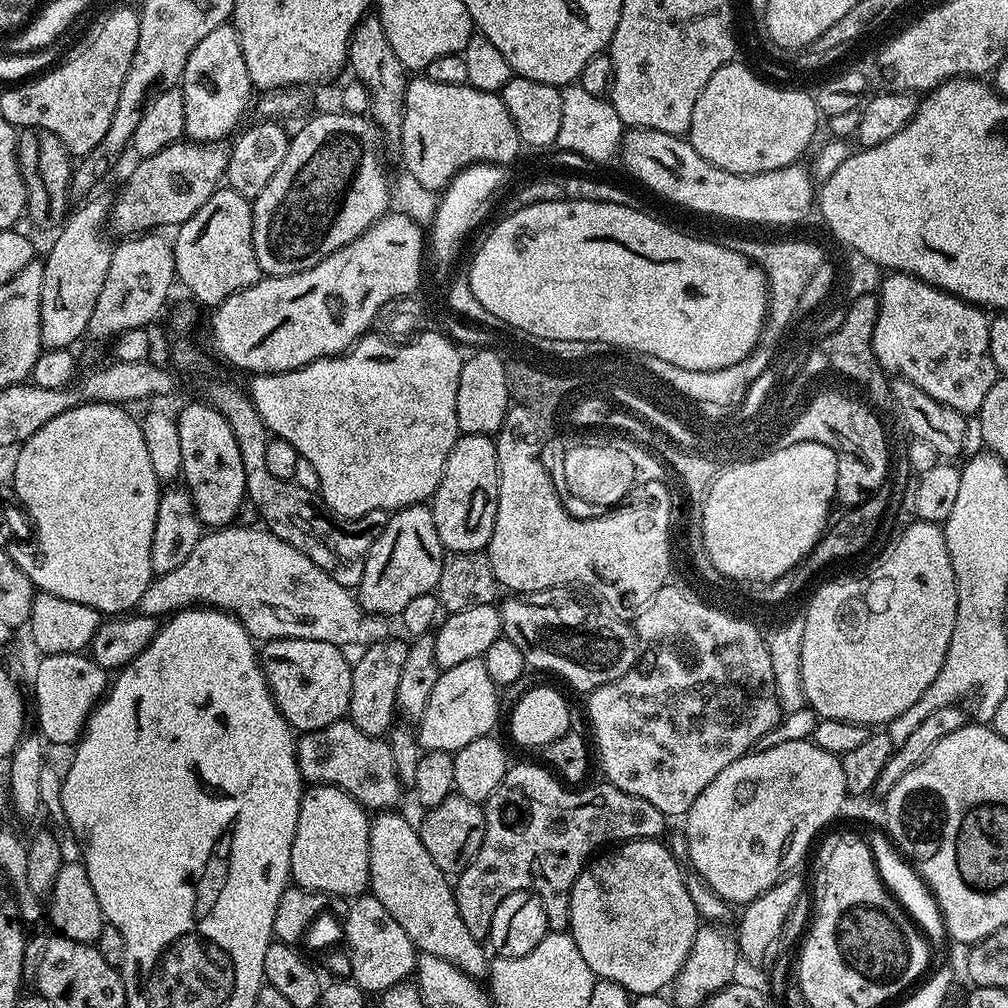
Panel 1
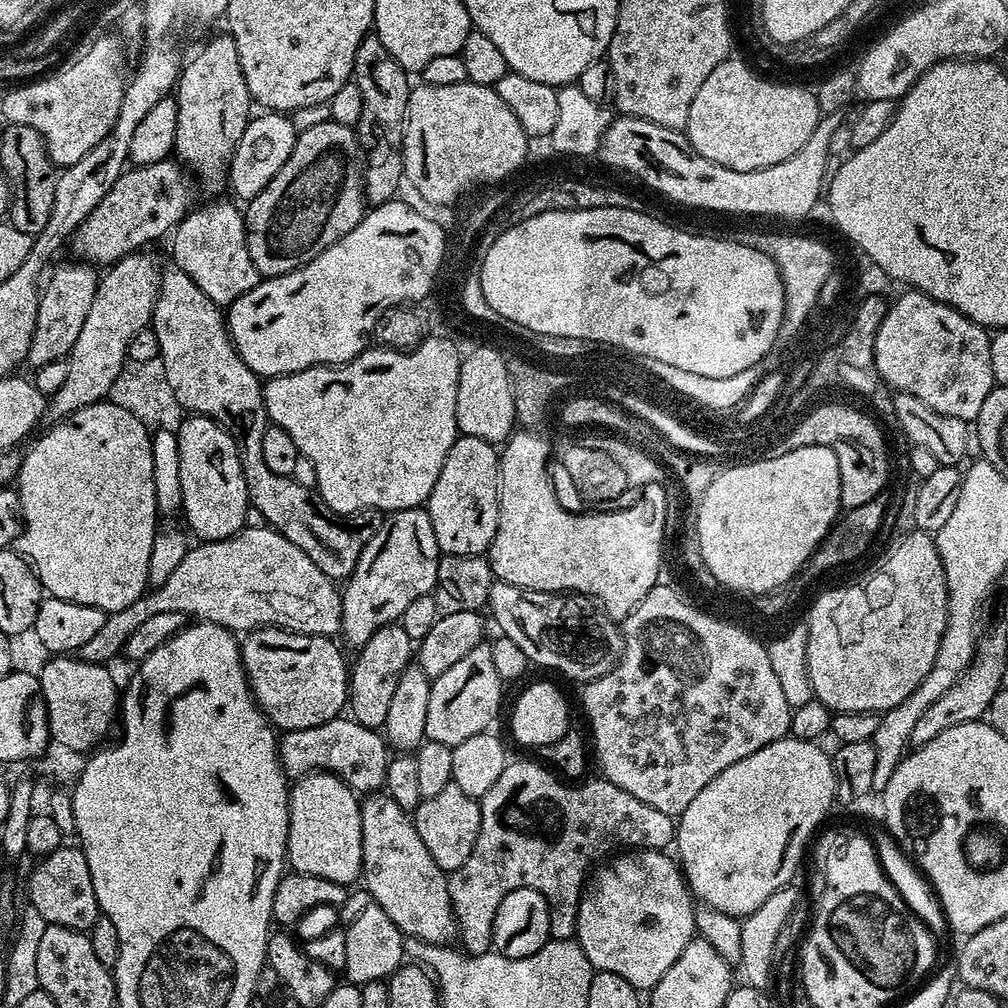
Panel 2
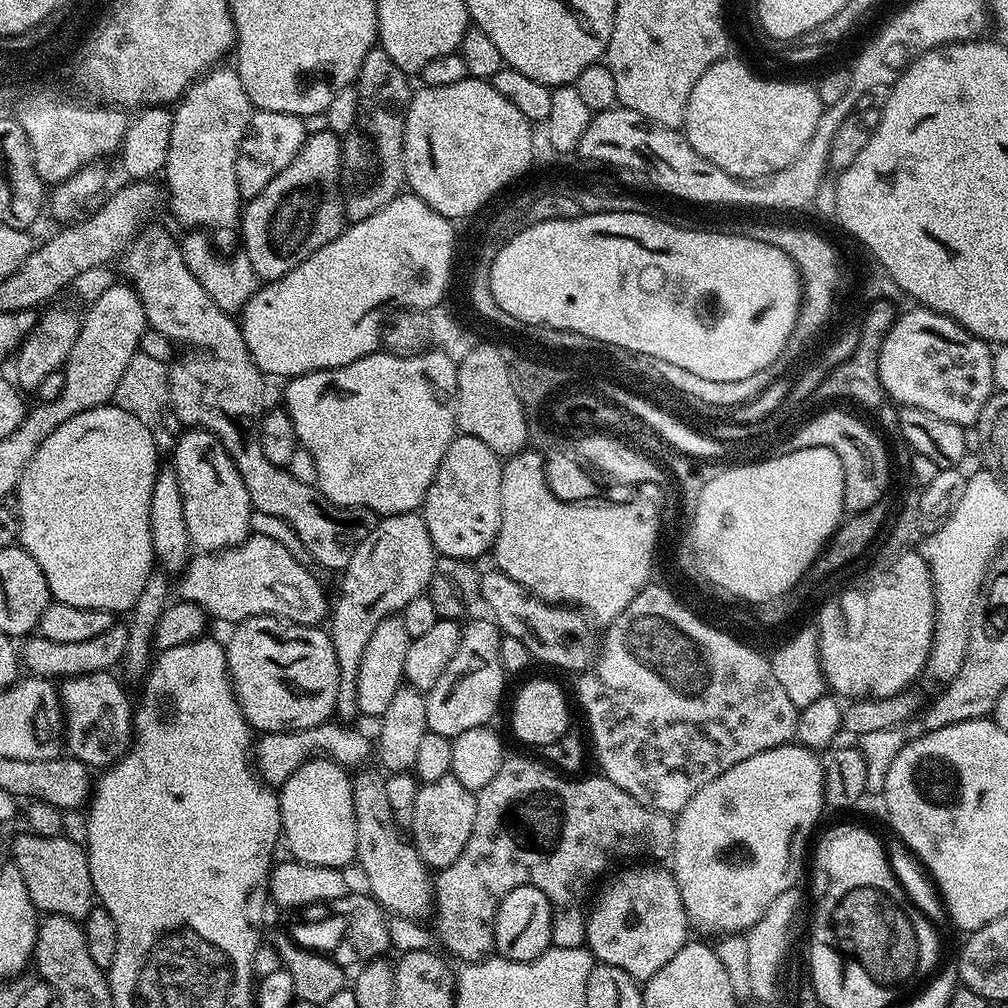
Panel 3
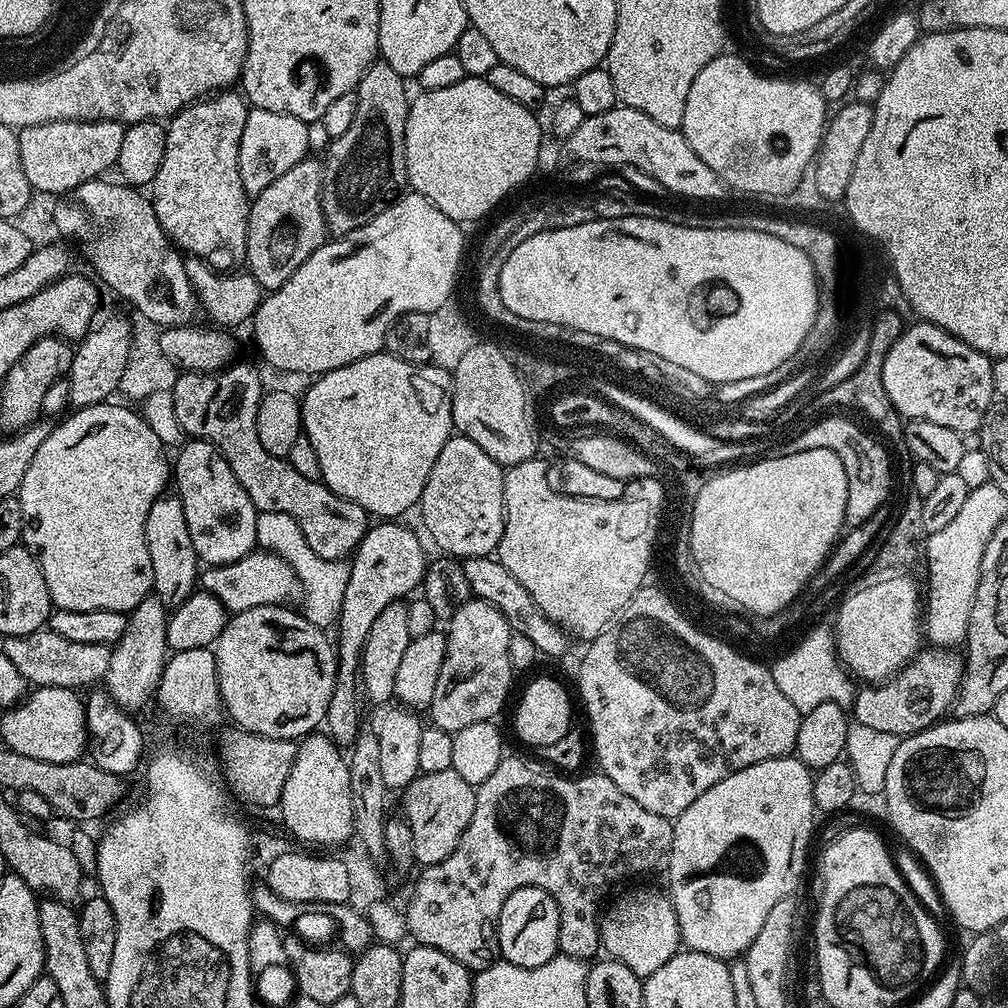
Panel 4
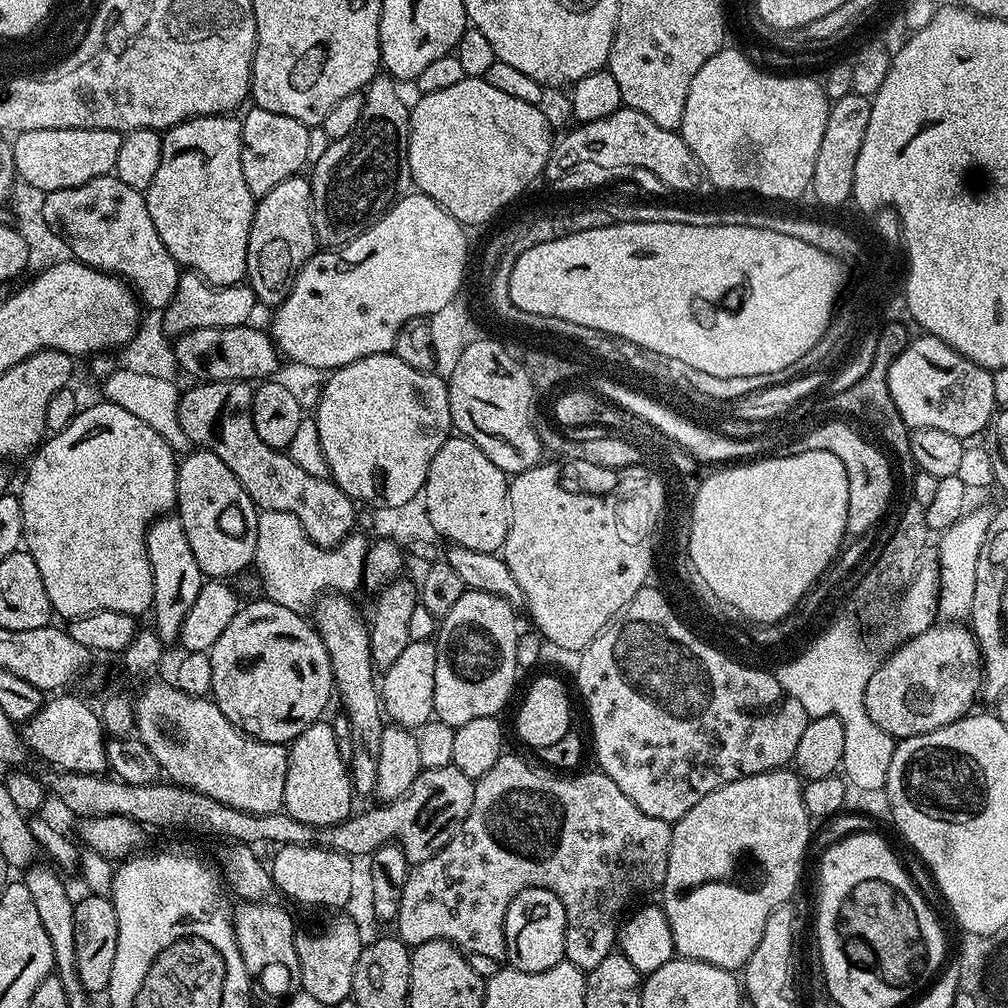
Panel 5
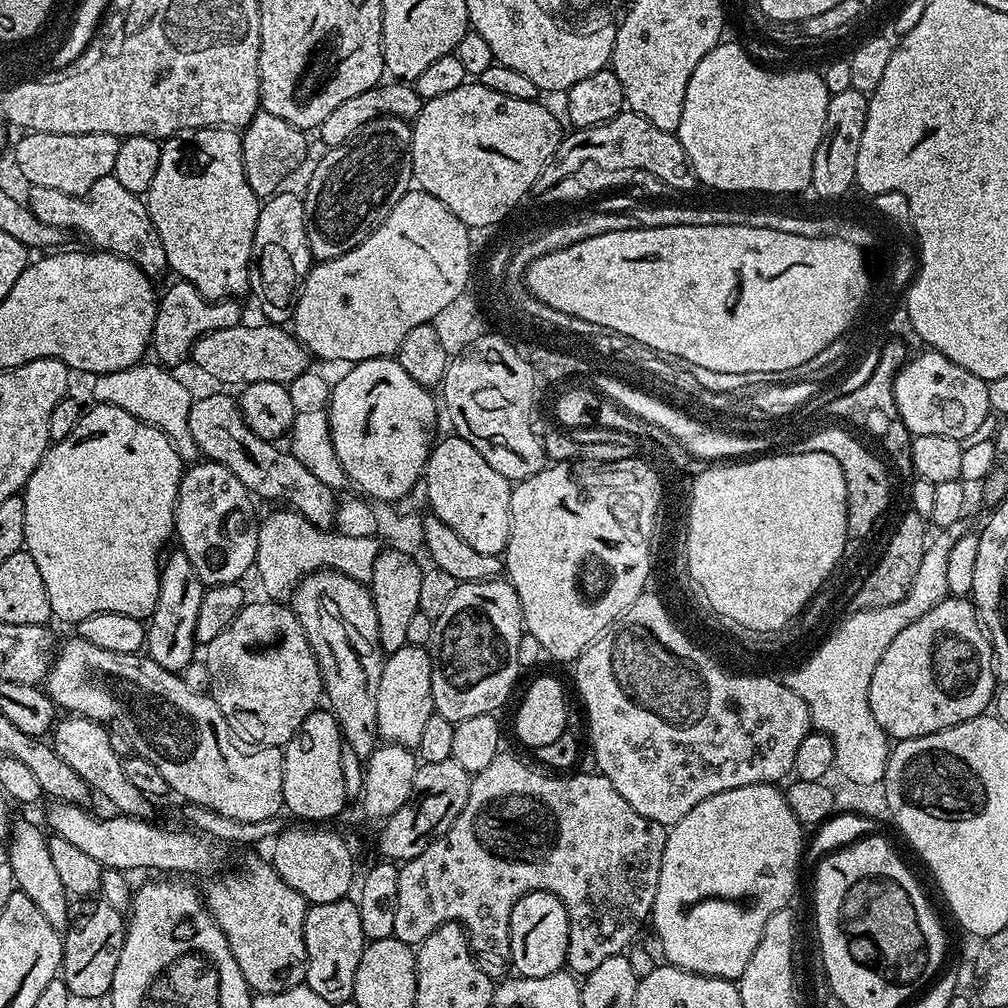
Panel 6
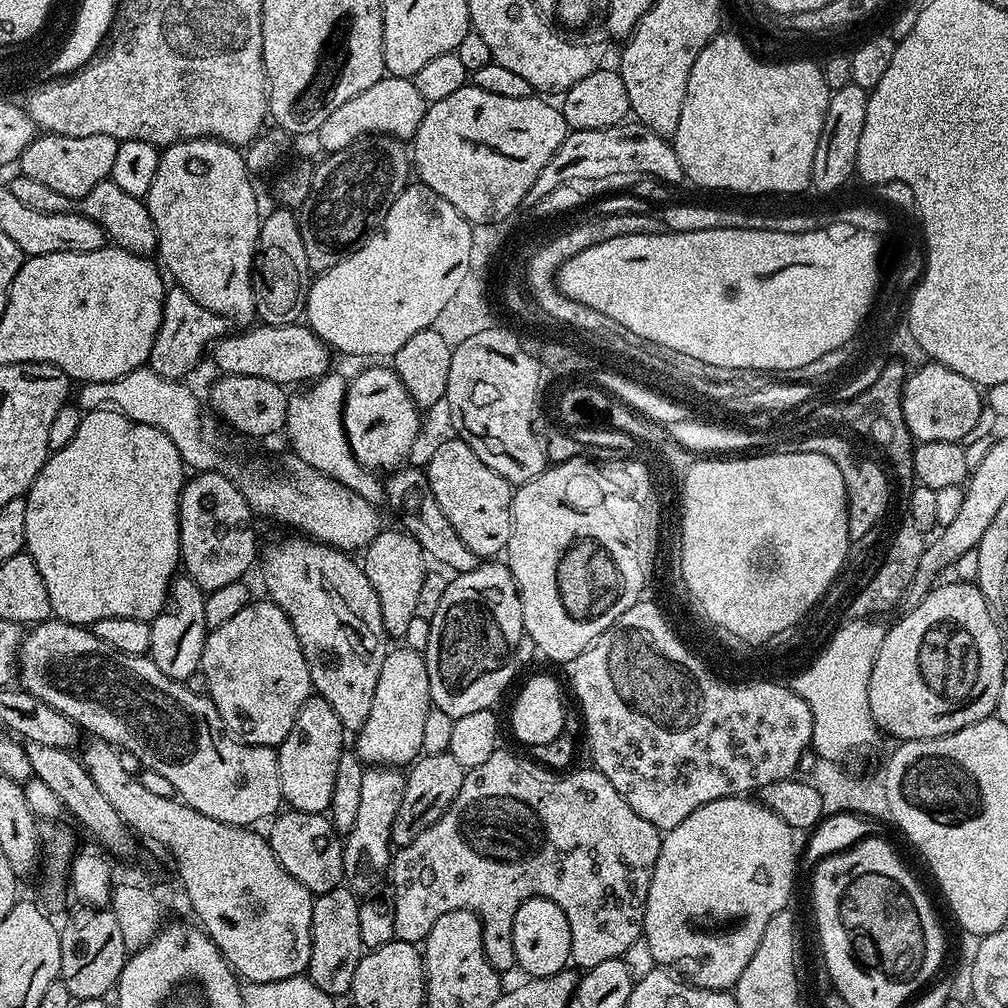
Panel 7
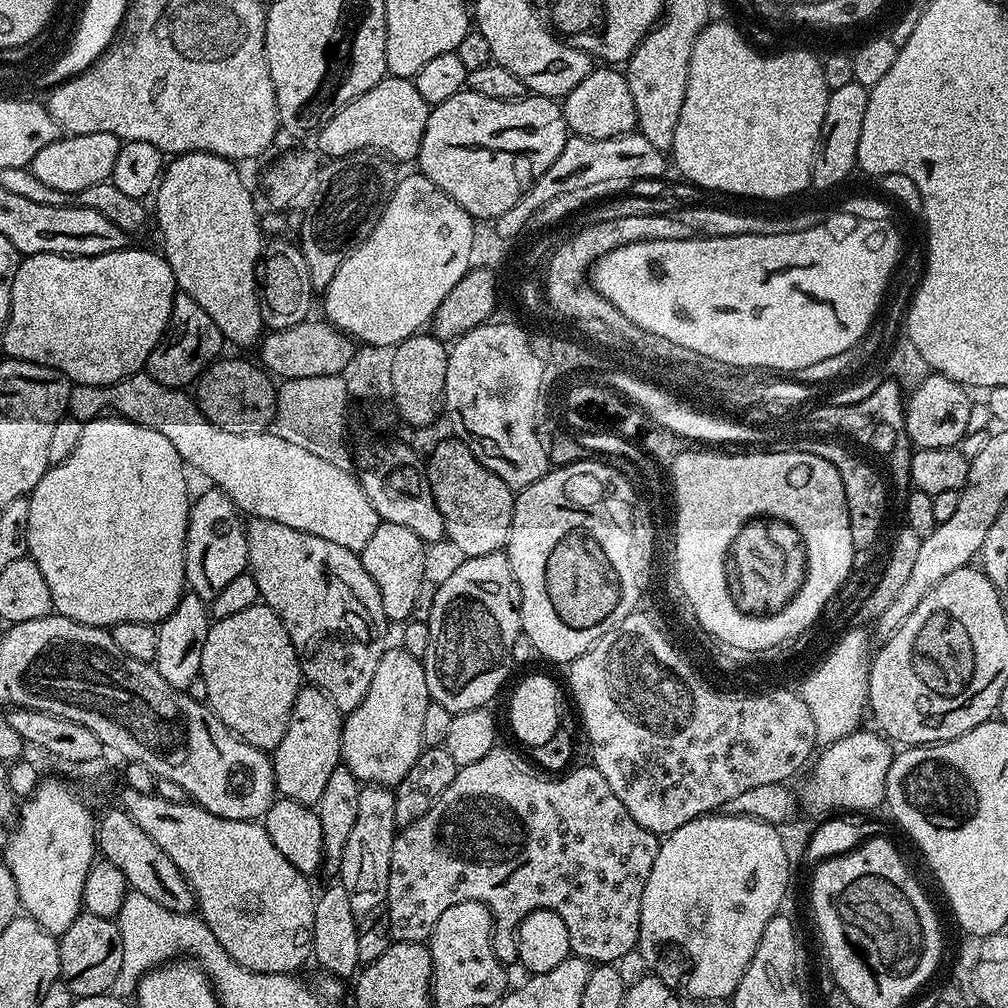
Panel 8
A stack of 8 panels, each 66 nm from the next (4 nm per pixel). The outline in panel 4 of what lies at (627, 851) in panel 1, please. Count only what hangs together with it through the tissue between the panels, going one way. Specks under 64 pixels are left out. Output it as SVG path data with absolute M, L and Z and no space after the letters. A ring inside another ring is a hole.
M632 888L625 896L614 900L611 901L612 909L610 904L600 921L603 951L611 959L622 962L622 966L630 966L636 976L646 978L654 974L658 966L666 966L666 962L670 962L670 958L675 956L681 947L674 906L667 895L656 888Z

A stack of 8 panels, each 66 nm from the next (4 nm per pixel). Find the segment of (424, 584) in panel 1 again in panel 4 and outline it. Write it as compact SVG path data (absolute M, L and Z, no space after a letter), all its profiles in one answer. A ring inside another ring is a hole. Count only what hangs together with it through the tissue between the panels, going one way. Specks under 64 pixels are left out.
M384 520L375 523L369 527L364 535L362 542L356 548L350 560L349 580L344 592L341 612L336 623L338 638L336 637L337 663L334 682L334 691L330 696L330 703L327 707L325 716L326 734L341 750L351 749L354 741L357 740L357 734L362 730L360 724L360 658L361 651L364 648L366 634L370 632L374 620L390 604L397 603L405 599L415 587L416 589L423 583L425 570L428 565L428 557L422 550L421 543L418 542L415 531L400 525L400 522L394 520Z

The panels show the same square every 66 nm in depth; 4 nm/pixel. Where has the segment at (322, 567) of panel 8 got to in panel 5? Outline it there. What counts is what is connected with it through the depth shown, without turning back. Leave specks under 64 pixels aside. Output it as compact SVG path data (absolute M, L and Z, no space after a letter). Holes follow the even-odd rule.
M328 594L325 595L323 598L316 600L314 607L311 609L310 616L311 619L314 621L314 627L316 633L320 635L322 638L322 642L326 646L326 650L330 654L330 666L332 667L332 683L334 685L334 692L335 695L338 697L340 696L340 704L342 707L343 715L347 716L350 724L350 735L351 735L351 749L353 750L353 754L348 761L348 775L352 777L352 790L353 793L357 797L360 796L369 796L371 797L373 793L376 791L376 787L378 786L378 753L380 751L380 747L382 746L382 734L384 733L384 729L386 727L386 713L382 707L382 701L380 698L380 690L378 687L378 680L376 680L372 675L374 675L374 669L372 667L372 655L370 654L370 638L368 637L368 624L366 623L365 617L364 620L360 617L360 612L358 609L355 608L354 605L351 604L349 597L344 594Z

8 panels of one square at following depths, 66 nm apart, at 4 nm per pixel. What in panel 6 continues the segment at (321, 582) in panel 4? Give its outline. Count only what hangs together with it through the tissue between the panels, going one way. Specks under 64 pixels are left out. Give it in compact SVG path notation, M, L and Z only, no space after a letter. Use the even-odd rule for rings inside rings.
M281 509L258 522L258 550L254 568L269 599L282 600L289 597L302 577L321 570L344 573L363 584L371 581L374 562L382 550L379 537L357 538L335 530L318 528L292 509Z

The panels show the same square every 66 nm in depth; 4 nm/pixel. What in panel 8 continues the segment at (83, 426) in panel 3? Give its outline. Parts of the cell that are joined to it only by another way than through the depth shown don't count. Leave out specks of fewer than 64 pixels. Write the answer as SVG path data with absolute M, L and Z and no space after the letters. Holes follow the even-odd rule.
M104 414L85 423L82 439L78 442L78 446L74 446L74 454L48 467L46 474L42 474L42 482L38 482L38 486L34 486L34 490L28 496L30 506L28 555L36 563L38 570L42 570L42 578L46 578L46 586L50 586L52 607L59 615L70 618L74 622L108 630L112 625L122 622L142 622L156 626L175 611L186 593L184 543L188 533L190 507L187 474L189 475L184 460L178 454L178 450L174 450L174 442L170 442L170 438L164 437L163 434L158 434L158 430L138 426L115 414Z

